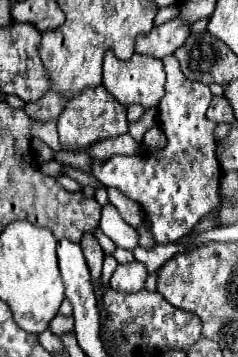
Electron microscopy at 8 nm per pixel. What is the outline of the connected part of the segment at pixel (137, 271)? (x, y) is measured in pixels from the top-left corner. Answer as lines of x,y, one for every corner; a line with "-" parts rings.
132,261
118,265
118,269
110,279
110,287
122,293
136,293
144,289
146,279
148,279
148,271
144,269
144,265
140,261

